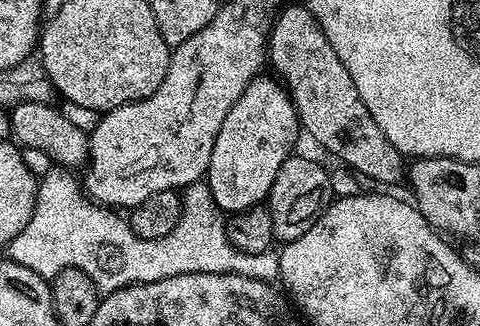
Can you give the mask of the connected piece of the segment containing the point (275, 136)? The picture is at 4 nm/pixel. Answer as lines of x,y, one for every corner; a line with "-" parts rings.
256,75
241,91
237,103
229,107
229,115
225,115
225,123
221,123
221,131
217,131
217,139
213,143
213,155
209,155
209,167
205,184
211,192
211,199
216,209
227,215
234,215
252,209
253,206
266,202
267,192
281,171
281,163
292,156
295,140
301,137
299,117
291,103
291,96
274,76

